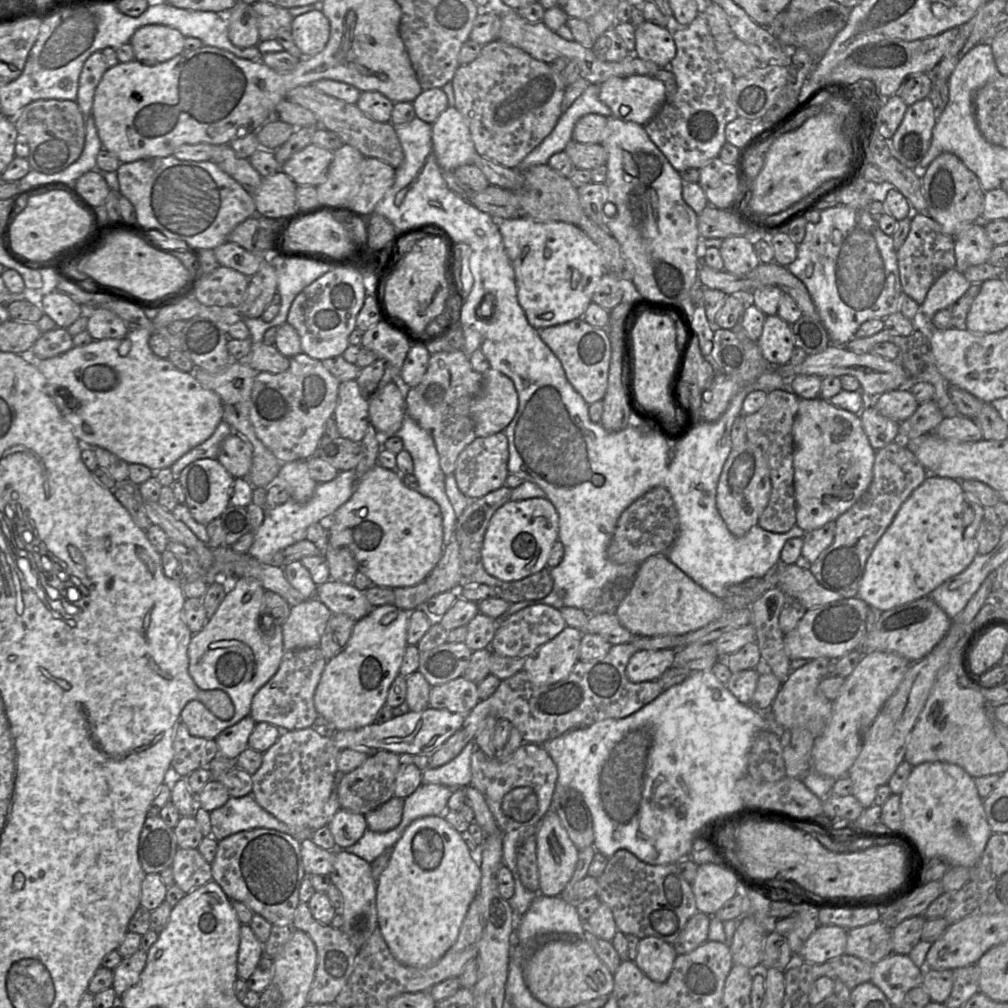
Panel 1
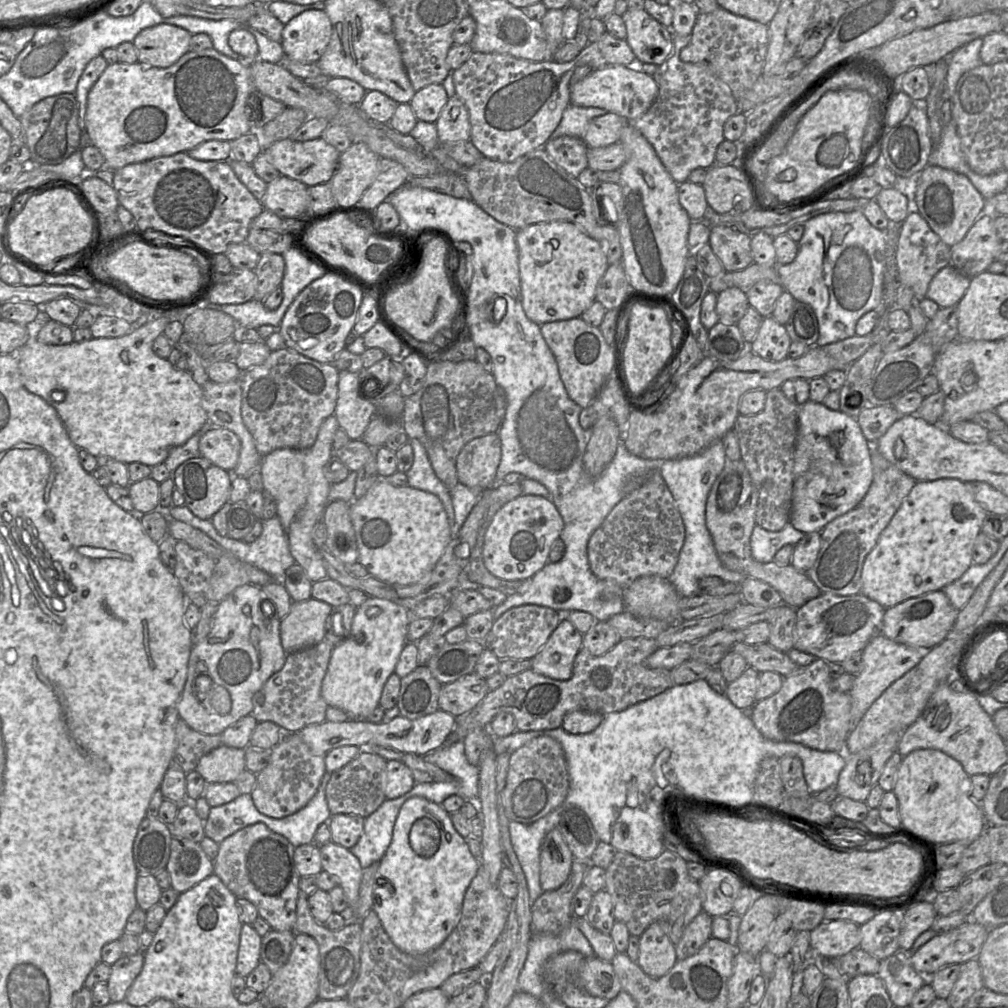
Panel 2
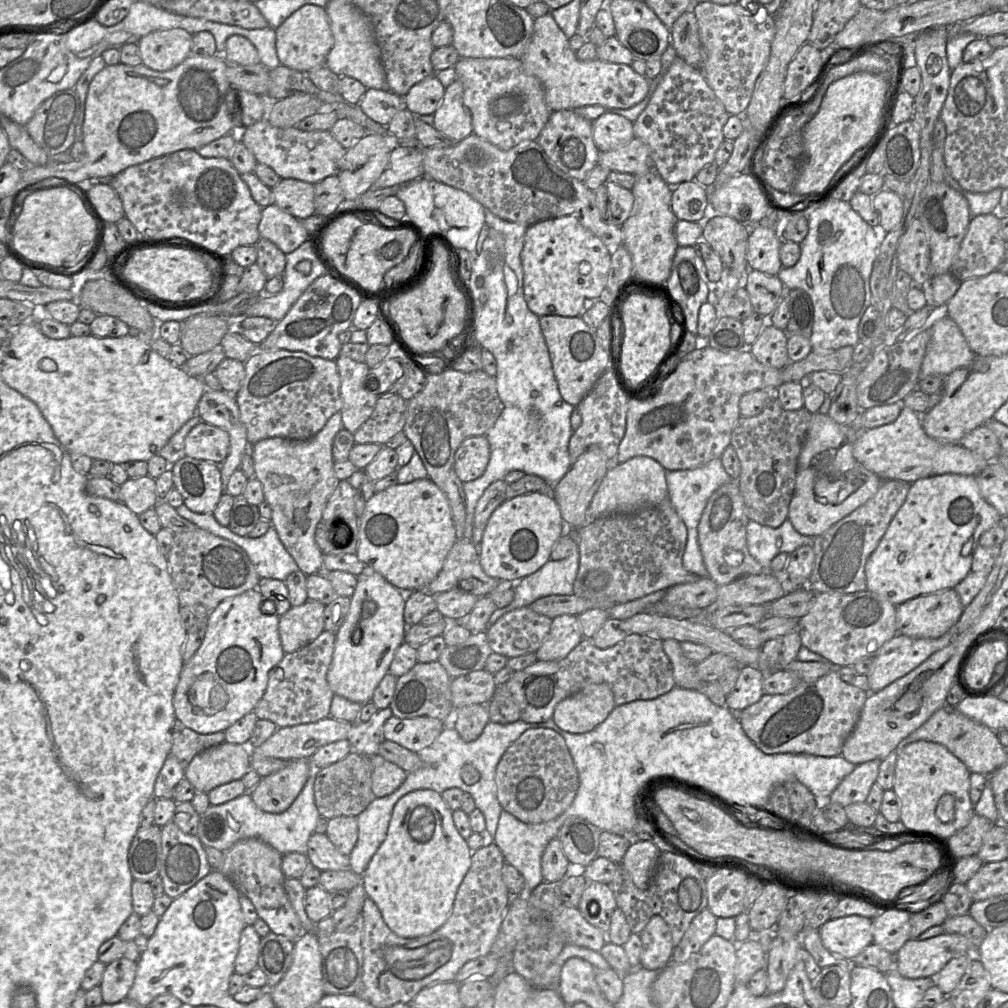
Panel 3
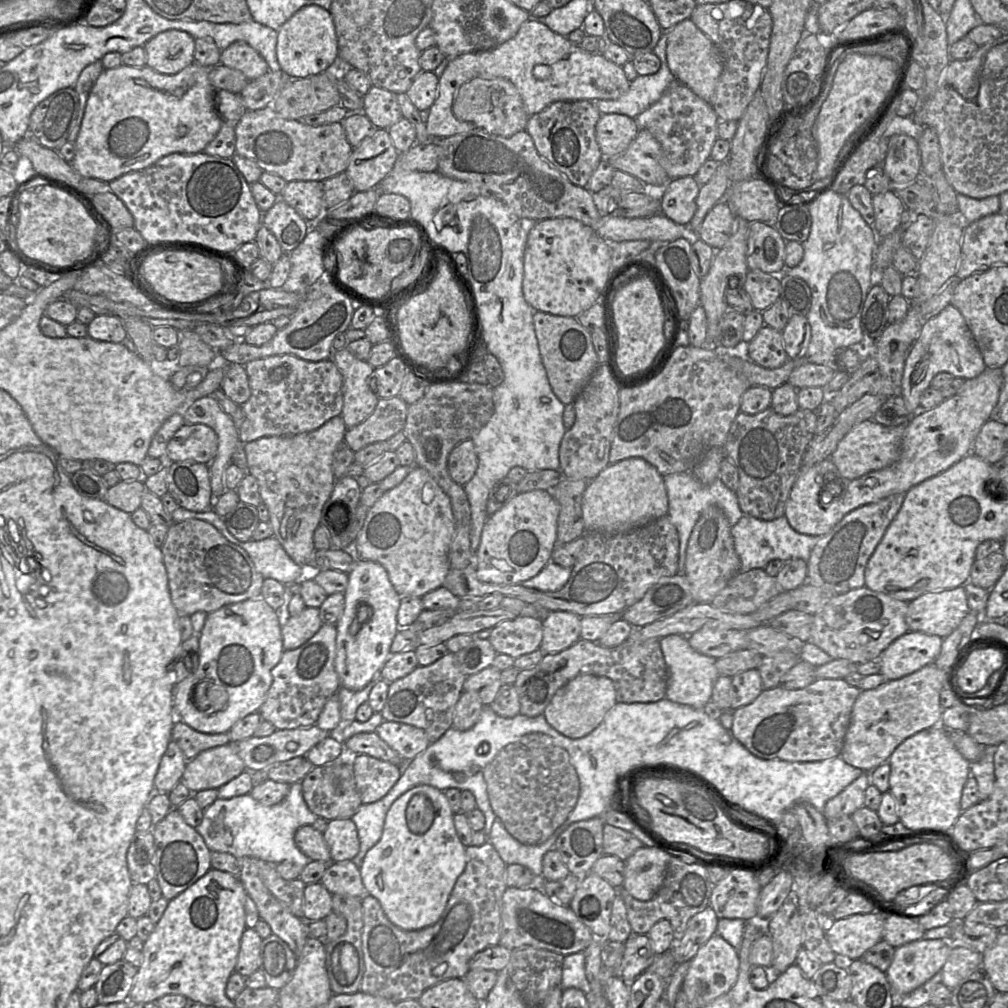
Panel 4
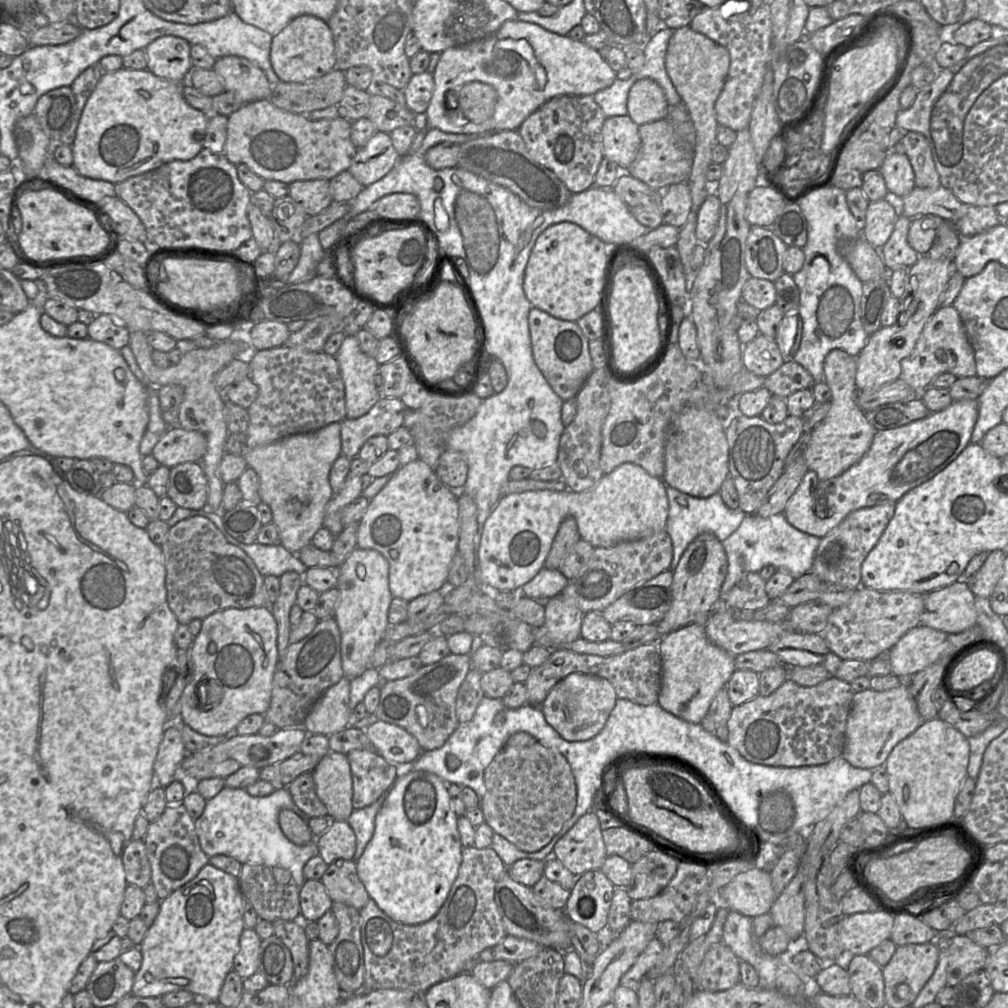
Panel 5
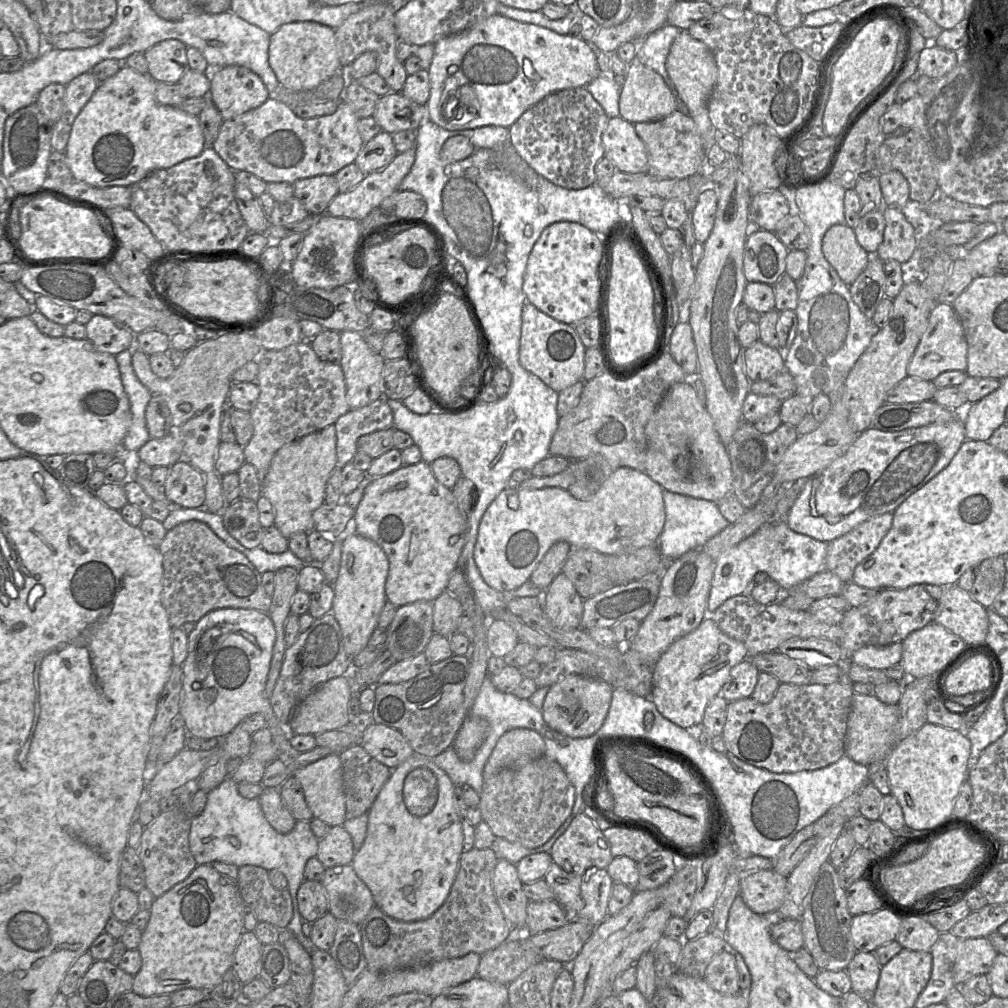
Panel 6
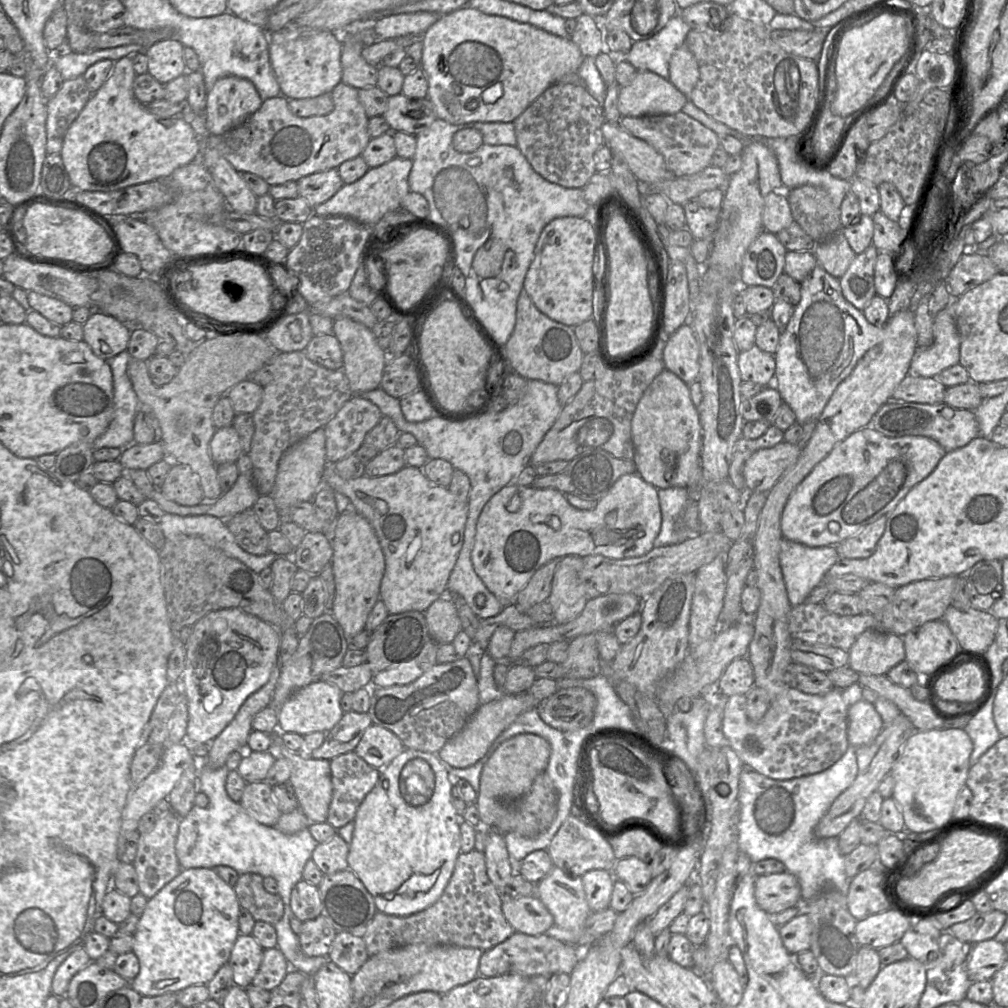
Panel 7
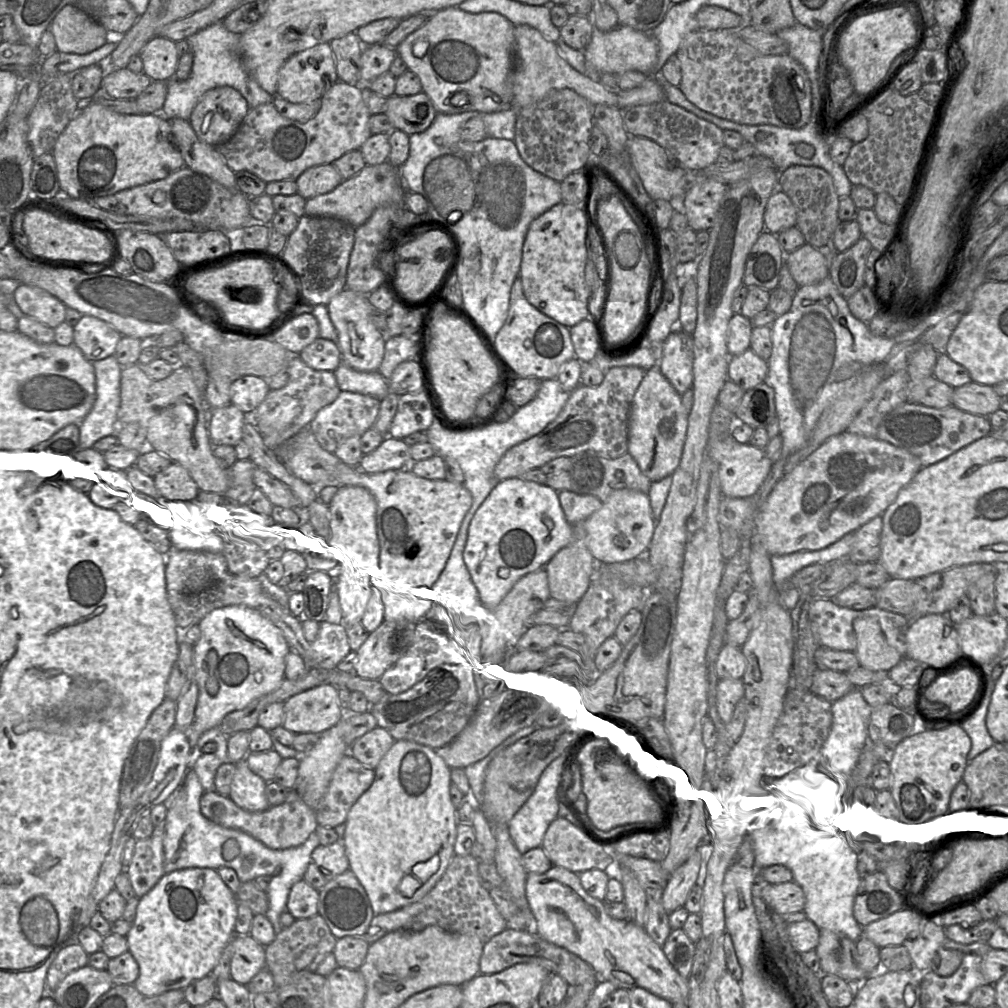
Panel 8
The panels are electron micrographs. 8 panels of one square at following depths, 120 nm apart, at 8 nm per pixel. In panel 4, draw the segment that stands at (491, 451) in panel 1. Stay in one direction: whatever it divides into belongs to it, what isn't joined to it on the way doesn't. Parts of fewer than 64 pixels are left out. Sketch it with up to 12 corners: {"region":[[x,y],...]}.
{"region":[[471,439],[456,445],[447,469],[454,482],[471,480],[478,459]]}

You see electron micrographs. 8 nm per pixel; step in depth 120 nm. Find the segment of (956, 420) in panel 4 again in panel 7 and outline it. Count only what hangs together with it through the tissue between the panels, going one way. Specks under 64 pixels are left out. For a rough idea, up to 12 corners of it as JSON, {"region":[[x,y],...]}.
{"region":[[870,427],[790,495],[783,538],[836,547],[891,512],[945,454]]}

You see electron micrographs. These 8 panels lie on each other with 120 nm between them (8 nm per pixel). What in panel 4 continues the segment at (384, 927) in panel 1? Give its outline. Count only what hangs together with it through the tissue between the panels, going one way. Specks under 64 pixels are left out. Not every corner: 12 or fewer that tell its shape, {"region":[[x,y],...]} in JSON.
{"region":[[444,792],[392,804],[359,870],[398,928],[440,919],[465,866]]}

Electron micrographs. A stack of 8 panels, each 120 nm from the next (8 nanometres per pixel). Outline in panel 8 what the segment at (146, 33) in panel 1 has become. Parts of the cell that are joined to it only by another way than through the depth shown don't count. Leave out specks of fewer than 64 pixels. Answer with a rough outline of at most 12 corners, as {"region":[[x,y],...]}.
{"region":[[154,36],[139,55],[152,81],[175,77],[173,40]]}

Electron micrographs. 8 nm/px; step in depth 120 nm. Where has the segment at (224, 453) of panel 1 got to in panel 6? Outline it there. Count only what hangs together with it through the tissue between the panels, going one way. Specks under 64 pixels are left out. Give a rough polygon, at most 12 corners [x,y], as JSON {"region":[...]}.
{"region":[[171,434],[150,439],[136,453],[151,467],[171,467],[183,458]]}

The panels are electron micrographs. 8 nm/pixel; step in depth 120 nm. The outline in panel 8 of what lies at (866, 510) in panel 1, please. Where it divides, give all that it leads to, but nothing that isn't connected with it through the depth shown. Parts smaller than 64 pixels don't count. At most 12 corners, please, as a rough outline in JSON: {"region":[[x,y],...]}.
{"region":[[882,516],[854,531],[848,559],[877,562]]}

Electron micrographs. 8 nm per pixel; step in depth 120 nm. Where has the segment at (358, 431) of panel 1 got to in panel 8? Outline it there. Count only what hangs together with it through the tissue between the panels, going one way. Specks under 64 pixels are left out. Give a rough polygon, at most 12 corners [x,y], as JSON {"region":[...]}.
{"region":[[345,288],[327,308],[342,362],[378,371],[385,339],[368,295]]}

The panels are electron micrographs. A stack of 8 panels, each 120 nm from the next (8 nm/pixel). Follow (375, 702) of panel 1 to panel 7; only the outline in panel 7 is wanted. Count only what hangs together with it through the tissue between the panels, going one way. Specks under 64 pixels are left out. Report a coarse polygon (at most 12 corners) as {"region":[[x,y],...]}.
{"region":[[352,508],[334,523],[331,614],[349,642],[380,599],[385,558]]}

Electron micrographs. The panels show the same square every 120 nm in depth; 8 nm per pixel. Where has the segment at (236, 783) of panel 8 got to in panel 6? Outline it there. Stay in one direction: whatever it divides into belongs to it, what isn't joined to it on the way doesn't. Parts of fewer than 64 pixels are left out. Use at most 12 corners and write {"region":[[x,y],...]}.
{"region":[[265,788],[258,801],[269,824],[290,833],[296,819],[279,789]]}

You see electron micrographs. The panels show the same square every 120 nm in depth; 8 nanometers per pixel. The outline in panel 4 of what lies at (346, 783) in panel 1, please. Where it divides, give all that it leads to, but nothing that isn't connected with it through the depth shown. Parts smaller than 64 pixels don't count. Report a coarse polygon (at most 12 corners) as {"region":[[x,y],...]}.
{"region":[[334,763],[313,767],[301,786],[309,810],[351,819],[357,785],[336,792]]}

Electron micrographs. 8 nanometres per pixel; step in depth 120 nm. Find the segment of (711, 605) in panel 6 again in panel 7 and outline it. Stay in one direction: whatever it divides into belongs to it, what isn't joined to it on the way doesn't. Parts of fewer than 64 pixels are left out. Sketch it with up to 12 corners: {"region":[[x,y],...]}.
{"region":[[783,538],[779,561],[791,606],[839,560],[835,546]]}

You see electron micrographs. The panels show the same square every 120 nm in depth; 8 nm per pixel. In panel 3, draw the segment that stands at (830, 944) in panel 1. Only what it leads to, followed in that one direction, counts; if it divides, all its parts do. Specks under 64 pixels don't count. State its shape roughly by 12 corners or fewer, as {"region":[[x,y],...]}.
{"region":[[829,919],[827,950],[850,961],[873,943],[873,919]]}

